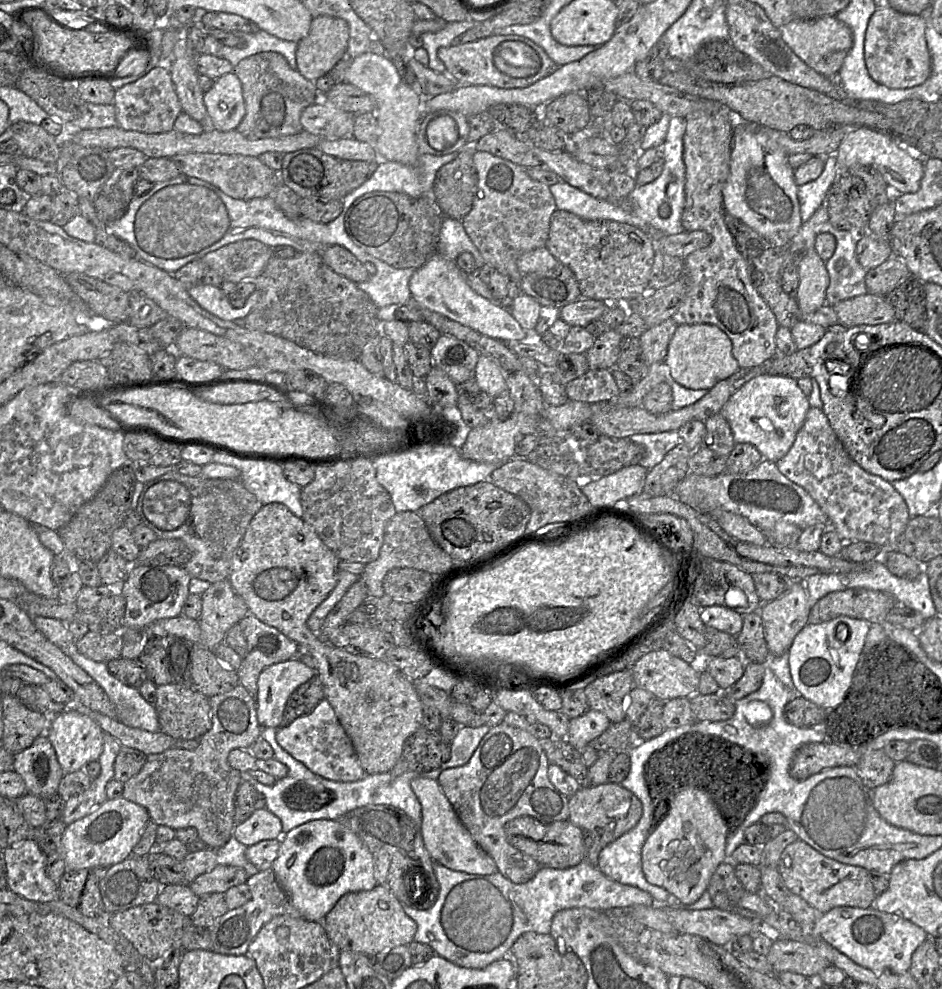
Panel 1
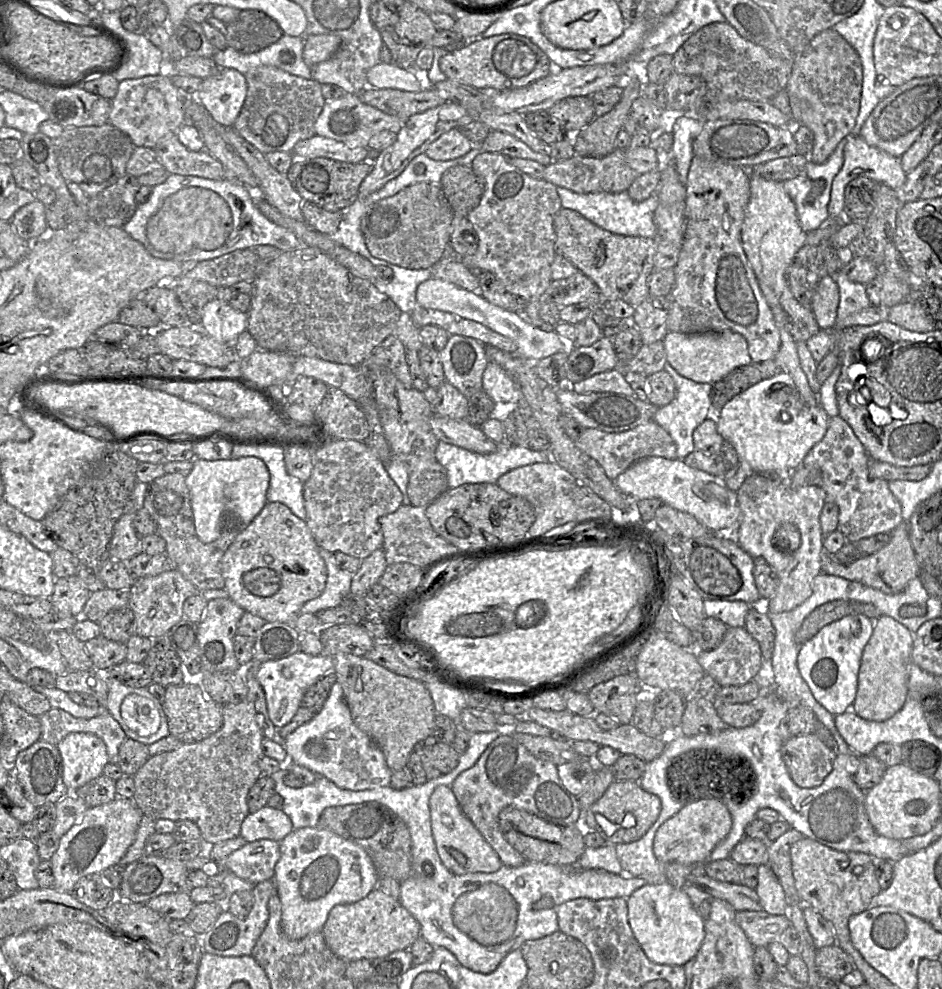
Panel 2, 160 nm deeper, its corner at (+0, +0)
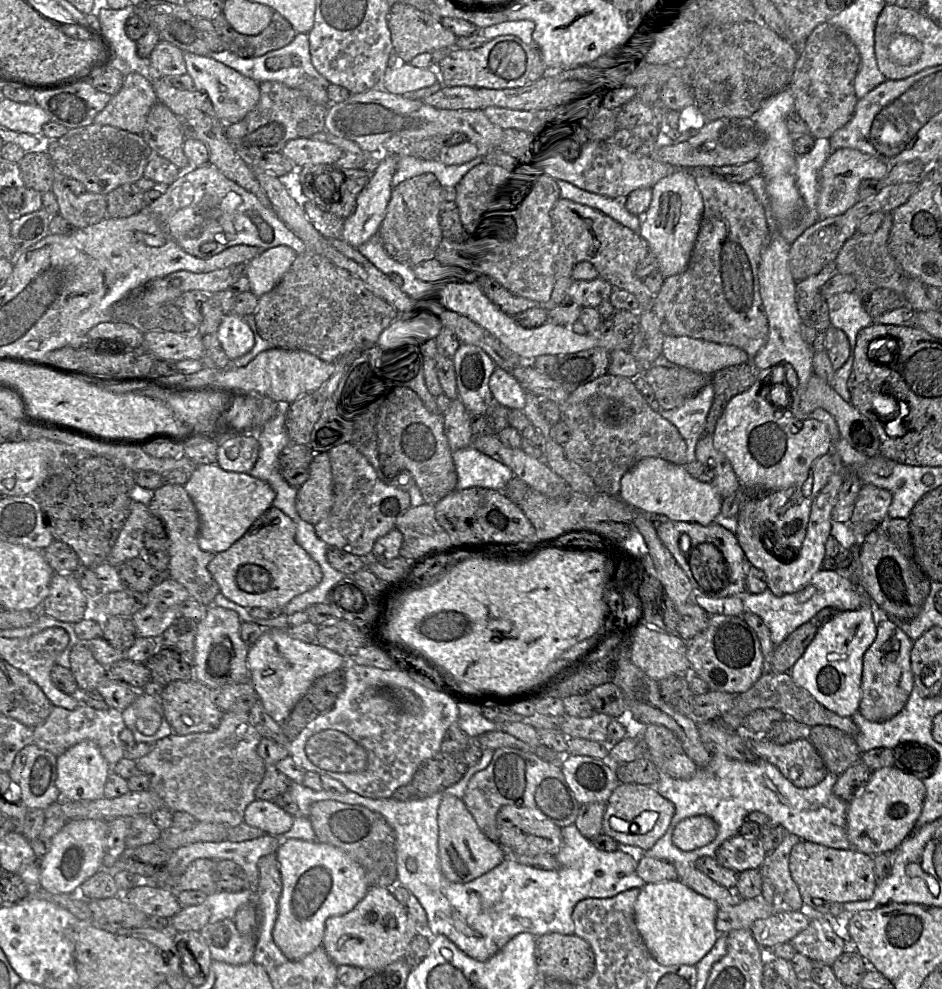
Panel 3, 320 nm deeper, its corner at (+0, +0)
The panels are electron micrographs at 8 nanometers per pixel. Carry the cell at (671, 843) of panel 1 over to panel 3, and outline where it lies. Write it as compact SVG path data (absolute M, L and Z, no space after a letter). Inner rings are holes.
M707 815L683 819L674 828L672 842L682 851L692 851L712 842L718 834L717 822Z

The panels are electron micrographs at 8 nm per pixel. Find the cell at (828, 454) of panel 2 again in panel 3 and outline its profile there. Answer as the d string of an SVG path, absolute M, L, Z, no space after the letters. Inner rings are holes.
M863 484L848 524L854 526L858 523L877 523L878 527L889 518L888 508L891 501L892 496L888 490L872 484Z

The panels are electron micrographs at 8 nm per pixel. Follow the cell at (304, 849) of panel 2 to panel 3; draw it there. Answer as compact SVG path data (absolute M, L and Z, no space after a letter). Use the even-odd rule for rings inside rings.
M288 839L281 842L276 854L282 894L273 938L288 959L299 960L322 946L326 920L350 912L365 897L369 885L362 867L333 845Z

